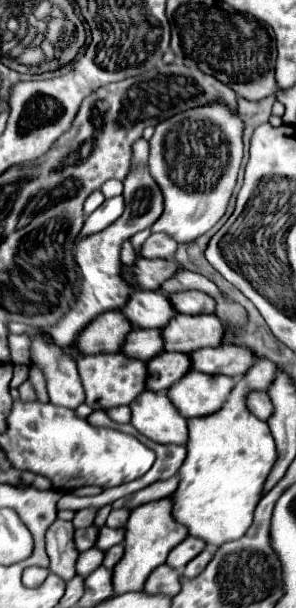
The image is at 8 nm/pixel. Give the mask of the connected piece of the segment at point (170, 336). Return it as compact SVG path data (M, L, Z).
M178 314L174 316L174 320L170 320L170 324L162 330L164 334L164 350L168 352L194 352L206 346L218 346L222 344L224 338L224 324L216 314L198 314L198 316L188 316L188 314Z

